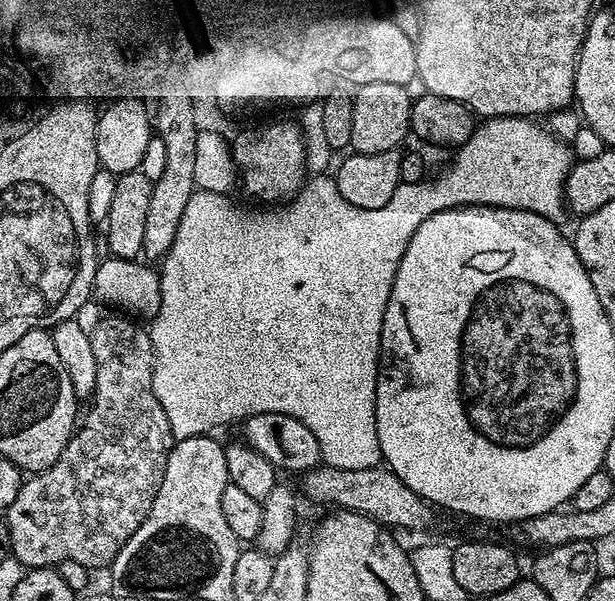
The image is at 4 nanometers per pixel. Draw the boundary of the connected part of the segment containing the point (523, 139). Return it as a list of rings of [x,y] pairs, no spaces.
[[[490,117],[482,120],[480,124],[474,128],[472,135],[463,142],[456,150],[457,153],[453,157],[453,166],[446,171],[442,177],[426,179],[419,183],[407,183],[397,188],[395,195],[391,195],[391,199],[387,203],[383,203],[383,207],[378,209],[368,209],[367,207],[355,207],[355,203],[347,203],[347,199],[343,199],[343,195],[339,195],[339,187],[336,180],[329,175],[313,175],[306,180],[305,184],[293,194],[292,198],[286,200],[277,209],[269,207],[266,213],[257,213],[254,217],[248,217],[239,206],[233,201],[228,201],[230,198],[223,193],[208,193],[195,191],[191,195],[191,199],[187,203],[187,209],[183,211],[183,219],[179,223],[179,231],[175,231],[175,243],[171,243],[168,253],[163,258],[163,266],[159,269],[161,280],[161,306],[158,313],[151,321],[151,336],[153,338],[153,390],[159,399],[159,403],[163,407],[163,411],[167,411],[167,423],[169,424],[169,434],[177,441],[182,441],[188,437],[203,437],[212,434],[213,429],[217,429],[220,425],[225,425],[228,421],[240,422],[251,415],[259,415],[260,413],[278,413],[279,415],[291,415],[291,419],[299,419],[299,423],[303,423],[311,431],[311,435],[315,435],[315,439],[319,439],[319,451],[321,452],[321,460],[324,464],[331,467],[339,467],[343,471],[359,471],[360,469],[374,468],[382,460],[381,448],[379,447],[379,431],[377,430],[377,366],[381,355],[381,332],[383,331],[383,311],[387,307],[387,299],[391,295],[391,287],[395,279],[395,271],[399,267],[399,263],[403,259],[403,251],[407,251],[407,243],[411,239],[411,235],[415,235],[417,228],[428,219],[431,215],[435,215],[444,209],[460,209],[462,205],[498,205],[501,209],[522,209],[523,211],[531,211],[535,215],[543,215],[548,221],[561,223],[564,217],[567,217],[567,206],[565,203],[565,180],[571,168],[571,149],[566,142],[552,133],[544,124],[536,125],[536,120],[527,117]]]

